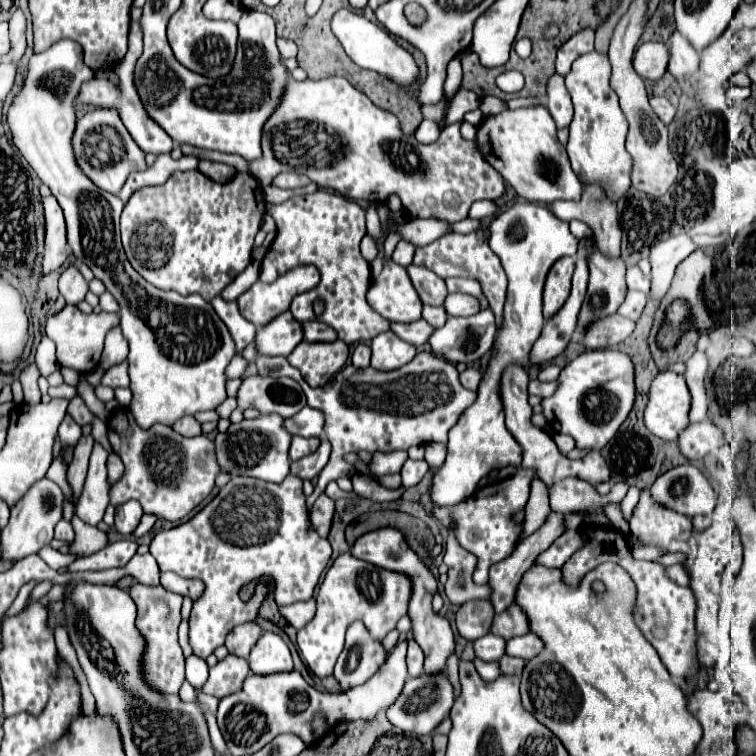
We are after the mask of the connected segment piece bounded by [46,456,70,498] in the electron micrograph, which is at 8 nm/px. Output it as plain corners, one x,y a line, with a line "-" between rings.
58,456
54,462
52,462
52,466
50,466
50,470
48,470
48,474
46,474
48,478
56,478
56,482
58,482
58,486
64,490
64,494
70,498
70,486
66,484
66,466
62,464
62,456

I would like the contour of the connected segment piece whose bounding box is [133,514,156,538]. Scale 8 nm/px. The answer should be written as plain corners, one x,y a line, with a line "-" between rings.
144,514
144,516
142,516
142,520
140,520
140,524
138,524
133,535
138,538
147,534
148,532
150,532
150,530
152,530
154,522
156,522
156,516
150,516
150,514

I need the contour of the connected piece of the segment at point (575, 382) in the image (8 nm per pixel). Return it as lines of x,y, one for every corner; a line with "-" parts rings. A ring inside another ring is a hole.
586,350
568,362
558,378
560,386
554,396
542,400
550,426
554,432
570,434
576,440
576,448
604,448
634,408
636,384
630,356
618,350

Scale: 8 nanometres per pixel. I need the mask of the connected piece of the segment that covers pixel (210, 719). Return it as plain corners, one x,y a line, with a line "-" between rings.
205,711
207,726
209,730
210,740
213,744
213,747
218,751
219,754
224,754
224,749
227,749
226,742
220,729
218,727
216,717
214,714

